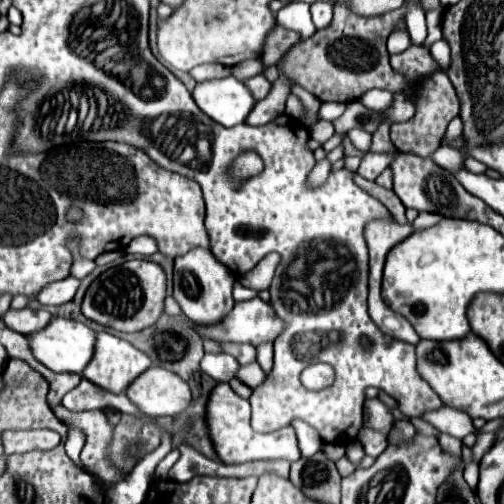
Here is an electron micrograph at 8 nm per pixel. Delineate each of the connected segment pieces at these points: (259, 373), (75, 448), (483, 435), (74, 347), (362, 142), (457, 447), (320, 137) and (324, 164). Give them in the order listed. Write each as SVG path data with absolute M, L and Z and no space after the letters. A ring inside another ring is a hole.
M251 362L251 364L245 364L237 370L237 378L243 380L249 388L255 388L255 384L261 382L261 378L265 376L265 372L261 370L261 366L257 362Z
M69 428L69 438L65 442L65 450L67 450L67 456L71 456L71 460L75 460L79 466L81 466L79 452L81 452L83 444L85 444L85 434L77 428Z
M479 432L477 442L471 446L471 460L479 462L481 456L493 446L495 438L497 438L497 432Z
M53 318L53 324L49 324L49 328L35 332L29 336L31 340L31 348L33 354L37 356L37 360L41 364L45 364L49 370L53 372L71 372L71 374L81 374L85 370L85 366L91 362L93 352L95 352L95 342L97 342L97 334L75 320L67 320L67 318Z
M353 128L347 134L353 145L363 153L369 151L372 142L372 134L365 133L361 128Z
M441 434L441 440L439 440L439 444L441 444L441 448L443 448L447 454L451 454L451 456L455 456L455 458L462 459L461 440L453 438L453 436L449 436L449 434Z
M317 120L317 122L309 128L309 132L311 132L311 138L315 138L319 144L323 144L323 142L327 142L327 140L333 136L335 128L333 128L333 124L331 124L331 122Z
M323 158L323 160L321 160L321 162L317 162L317 164L315 164L315 168L311 170L311 174L309 174L309 186L323 184L323 182L325 182L325 178L329 176L329 172L331 172L331 162L329 162L327 158Z

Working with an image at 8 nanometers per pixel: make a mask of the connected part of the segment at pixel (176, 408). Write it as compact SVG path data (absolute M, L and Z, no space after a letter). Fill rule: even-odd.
M159 366L143 372L129 386L127 396L149 416L179 416L193 400L189 384L175 372Z

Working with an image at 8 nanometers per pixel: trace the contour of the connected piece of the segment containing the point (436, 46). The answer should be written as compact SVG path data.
M441 38L441 40L433 42L431 52L433 52L433 56L437 56L437 60L441 60L441 68L445 70L449 66L449 44Z

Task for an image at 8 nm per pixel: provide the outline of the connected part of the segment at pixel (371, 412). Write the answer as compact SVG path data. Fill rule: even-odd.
M371 398L365 402L365 424L369 430L375 430L379 434L389 434L393 428L393 414L391 408L381 402L379 398Z

